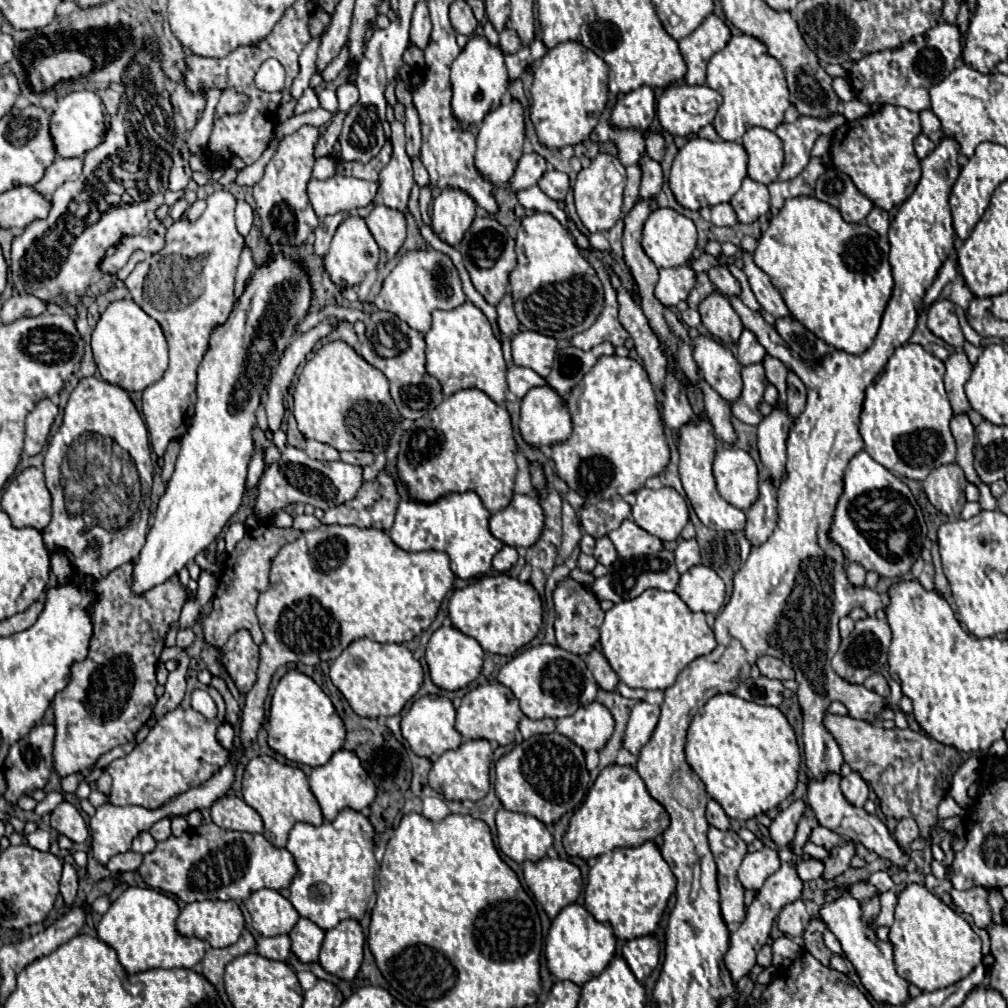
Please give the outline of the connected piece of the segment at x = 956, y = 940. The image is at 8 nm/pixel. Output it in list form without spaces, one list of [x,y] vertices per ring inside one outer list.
[[[908,884],[898,894],[894,924],[890,926],[890,942],[894,944],[898,974],[924,992],[956,984],[982,962],[980,936],[962,916],[920,884]]]

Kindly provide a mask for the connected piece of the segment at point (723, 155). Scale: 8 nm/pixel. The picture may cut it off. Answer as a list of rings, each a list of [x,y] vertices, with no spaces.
[[[690,138],[674,158],[668,184],[684,208],[700,210],[704,206],[716,206],[720,202],[730,202],[730,198],[738,192],[742,180],[746,178],[746,162],[746,150],[738,142],[710,142],[702,138]]]

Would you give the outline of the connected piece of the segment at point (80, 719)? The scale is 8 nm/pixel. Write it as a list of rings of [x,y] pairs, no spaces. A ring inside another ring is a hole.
[[[128,562],[116,570],[112,570],[106,578],[98,580],[92,588],[98,592],[98,602],[94,604],[94,638],[90,642],[90,652],[84,662],[72,664],[72,680],[70,684],[54,696],[54,768],[64,778],[74,772],[84,772],[96,760],[110,752],[112,748],[132,742],[136,732],[144,726],[144,722],[152,716],[156,706],[154,688],[156,682],[156,666],[158,658],[164,650],[164,638],[170,626],[180,618],[180,610],[186,604],[190,592],[178,580],[178,574],[168,578],[166,582],[150,588],[144,594],[132,592],[132,572],[134,564]]]

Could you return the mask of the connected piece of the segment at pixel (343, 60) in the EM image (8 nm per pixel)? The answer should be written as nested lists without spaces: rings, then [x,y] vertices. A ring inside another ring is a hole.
[[[348,42],[342,46],[342,50],[340,50],[340,54],[326,66],[326,70],[322,72],[322,76],[324,76],[324,80],[326,82],[330,82],[330,80],[334,80],[342,70],[346,70],[348,68],[348,64],[350,64],[350,50],[348,50]]]

